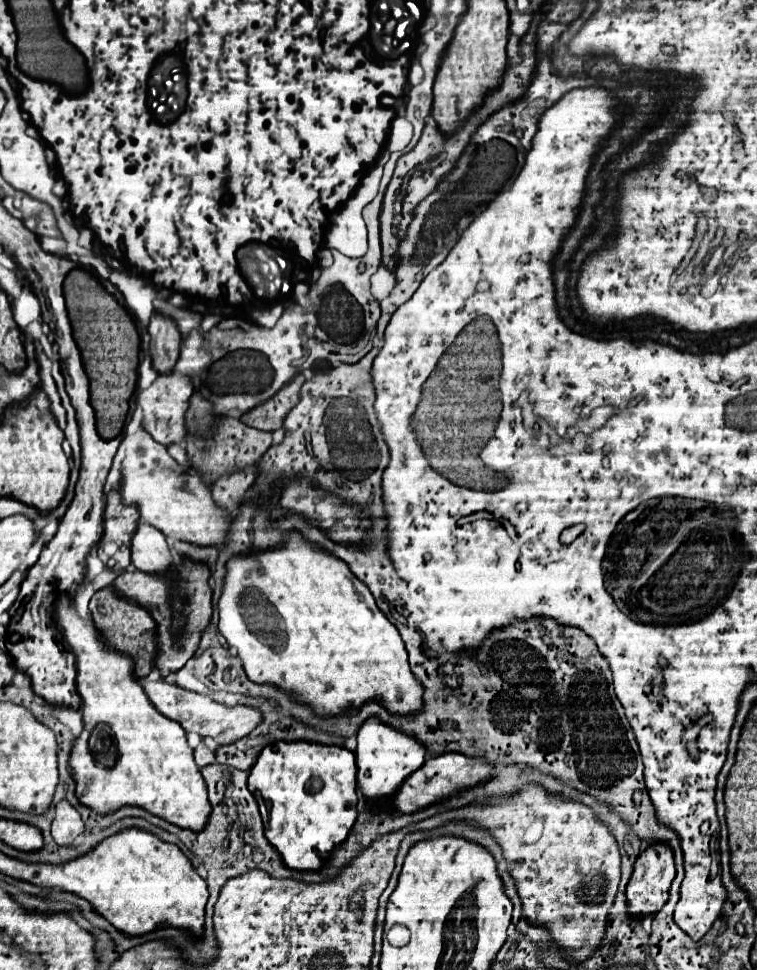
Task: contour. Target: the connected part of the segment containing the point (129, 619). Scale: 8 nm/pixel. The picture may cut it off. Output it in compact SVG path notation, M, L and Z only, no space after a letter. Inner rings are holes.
M113 586L97 590L95 596L91 598L89 610L93 614L95 624L103 632L105 640L109 642L109 646L129 654L135 660L135 676L137 678L147 676L153 670L155 656L157 656L157 624L151 612L129 598L121 598Z

